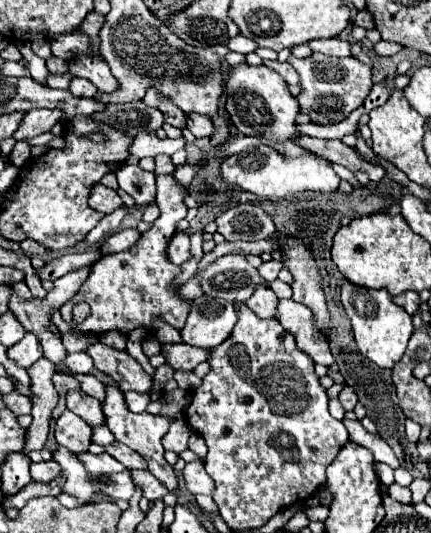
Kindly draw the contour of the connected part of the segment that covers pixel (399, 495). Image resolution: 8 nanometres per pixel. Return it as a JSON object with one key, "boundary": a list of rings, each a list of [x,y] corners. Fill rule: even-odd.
{"boundary":[[[393,484],[389,488],[389,496],[395,498],[395,500],[399,500],[401,504],[411,504],[411,492],[409,492],[409,488],[403,488],[399,484]]]}

